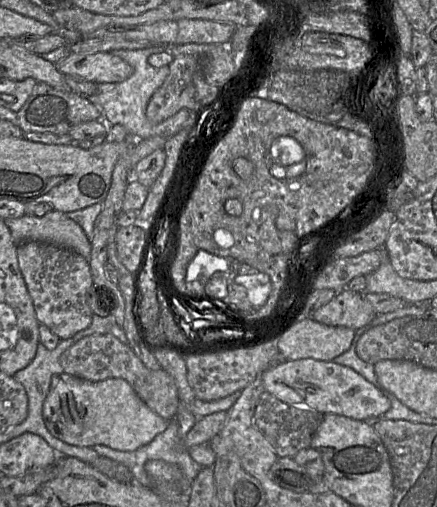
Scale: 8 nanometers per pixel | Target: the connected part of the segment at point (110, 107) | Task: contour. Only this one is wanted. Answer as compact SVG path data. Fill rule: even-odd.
M154 45L145 49L121 49L110 52L131 65L133 68L132 75L122 82L97 84L97 92L87 97L90 102L101 109L101 116L105 116L111 126L116 124L124 126L132 139L146 139L153 136L169 138L182 129L188 129L188 125L191 122L190 115L193 111L188 109L181 109L175 115L159 124L152 124L146 117L149 100L169 74L169 65L154 67L148 60L151 55L159 55L164 52L168 46L173 45Z

